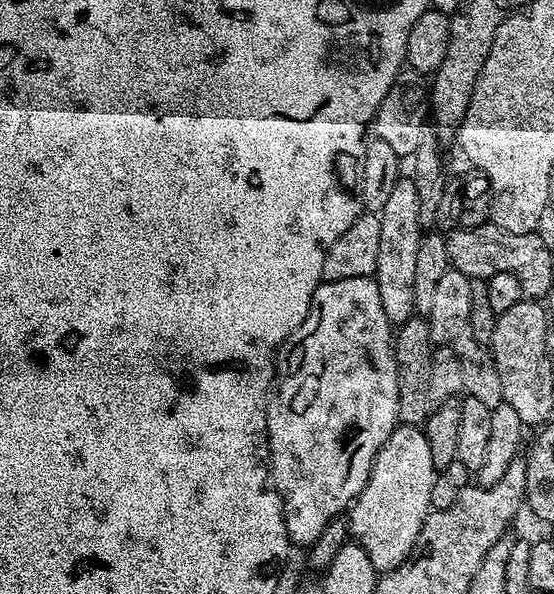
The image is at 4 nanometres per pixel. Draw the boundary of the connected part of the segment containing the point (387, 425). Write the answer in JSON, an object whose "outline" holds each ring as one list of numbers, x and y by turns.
{"outline":[[373,277,340,279,339,281,323,280,314,292,310,314,278,351,274,383,266,407,266,439,268,442,270,481,282,501,282,514,284,515,286,530,295,546,309,547,314,545,316,539,320,539,320,531,324,531,324,527,328,527,331,519,343,516,350,506,357,501,360,491,364,491,364,487,368,483,368,475,372,471,372,463,376,459,380,447,384,447,388,435,392,435,397,424,399,424,398,368,394,358,392,326,388,315,384,313,384,303,380,303,380,287,375,283]]}

